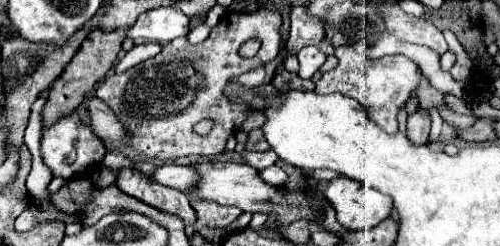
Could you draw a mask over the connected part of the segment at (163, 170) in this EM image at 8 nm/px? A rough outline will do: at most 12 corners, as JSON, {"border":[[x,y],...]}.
{"border":[[165,164],[151,172],[157,184],[189,192],[199,180],[193,166]]}

